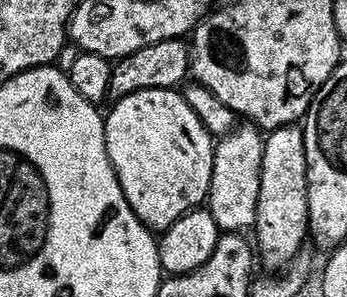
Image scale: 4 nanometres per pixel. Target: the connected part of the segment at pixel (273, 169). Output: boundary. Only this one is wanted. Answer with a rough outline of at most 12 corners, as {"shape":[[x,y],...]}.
{"shape":[[305,132],[264,136],[255,251],[284,269],[309,235]]}

